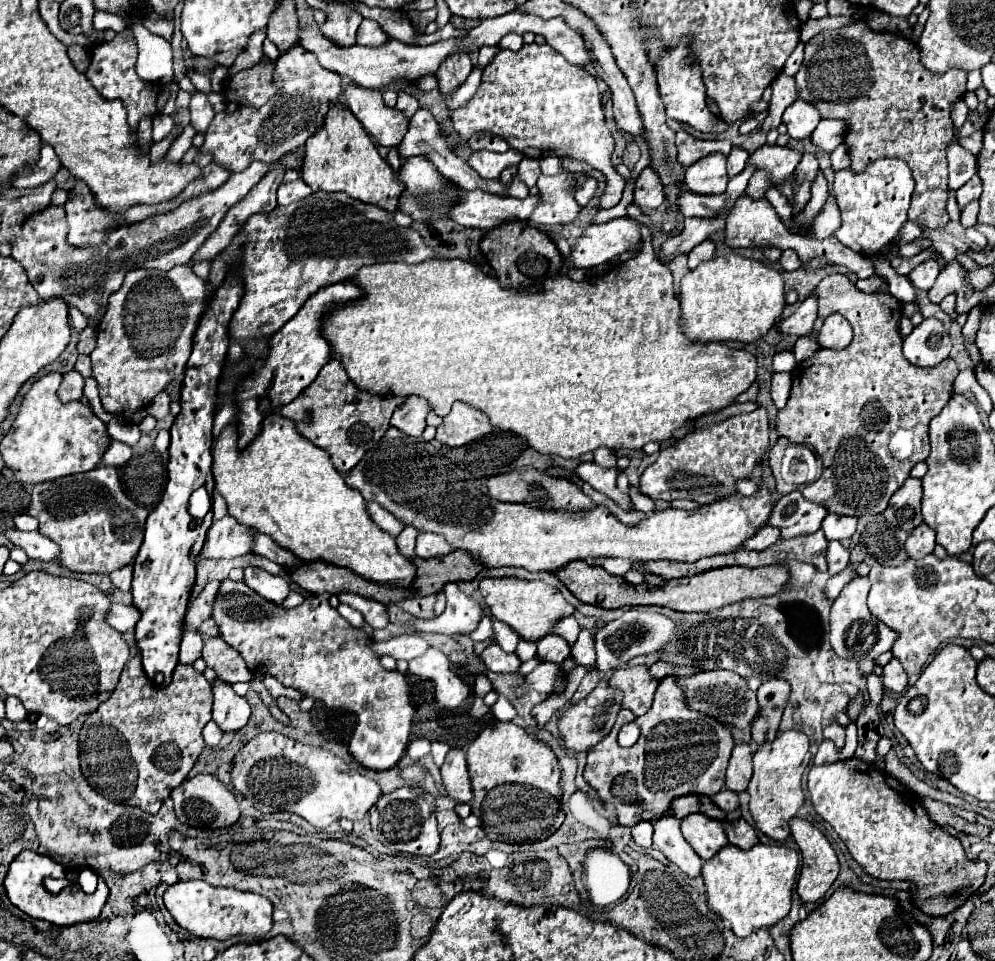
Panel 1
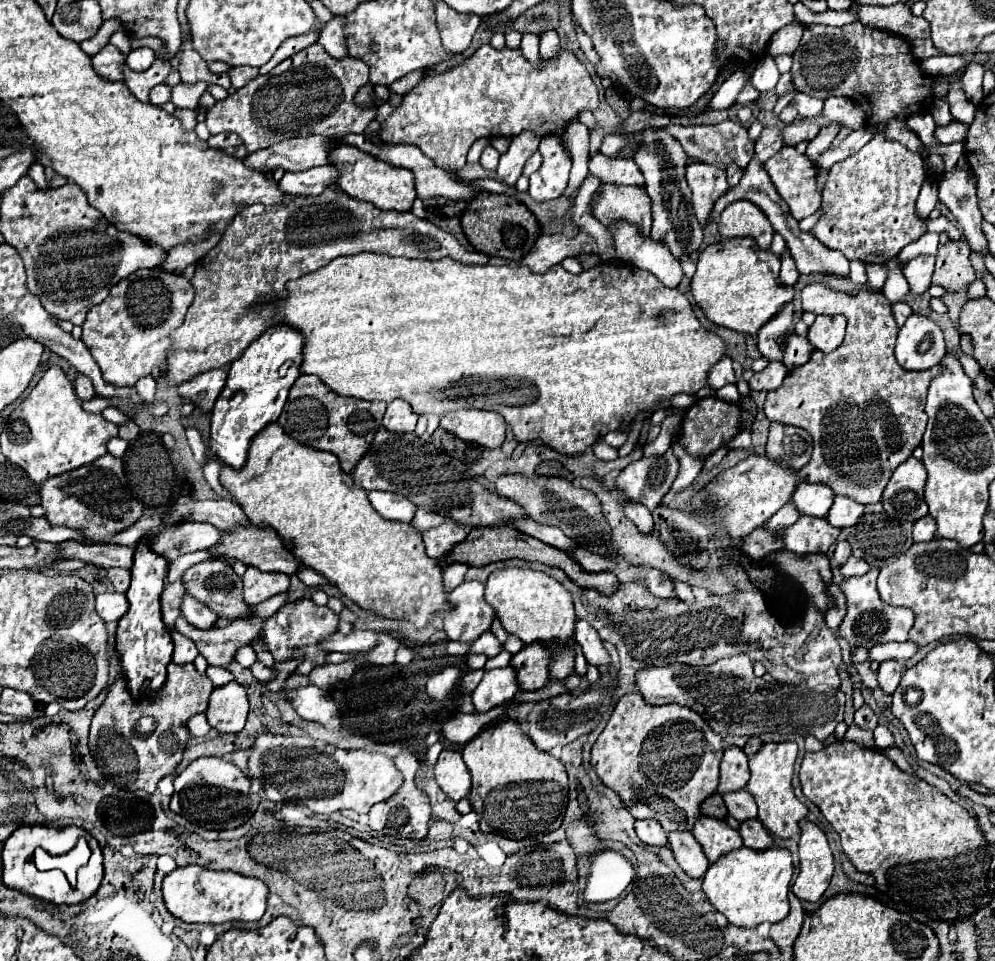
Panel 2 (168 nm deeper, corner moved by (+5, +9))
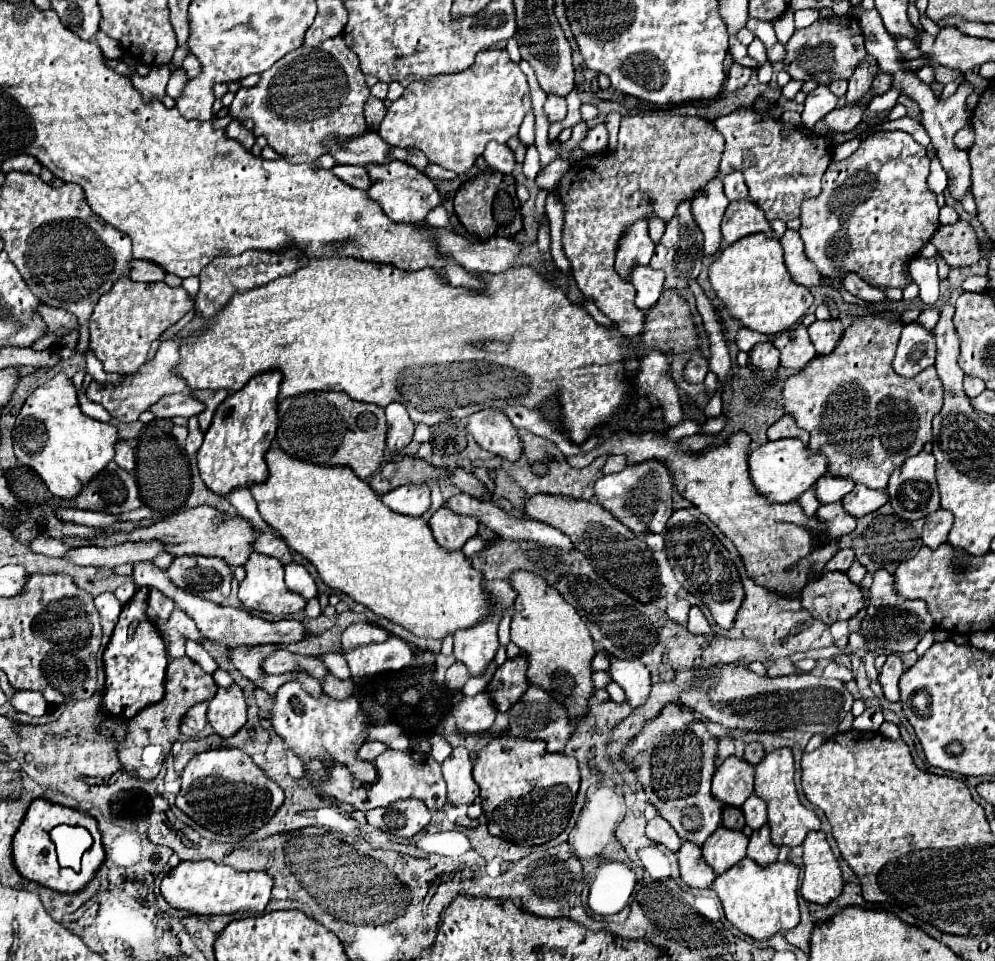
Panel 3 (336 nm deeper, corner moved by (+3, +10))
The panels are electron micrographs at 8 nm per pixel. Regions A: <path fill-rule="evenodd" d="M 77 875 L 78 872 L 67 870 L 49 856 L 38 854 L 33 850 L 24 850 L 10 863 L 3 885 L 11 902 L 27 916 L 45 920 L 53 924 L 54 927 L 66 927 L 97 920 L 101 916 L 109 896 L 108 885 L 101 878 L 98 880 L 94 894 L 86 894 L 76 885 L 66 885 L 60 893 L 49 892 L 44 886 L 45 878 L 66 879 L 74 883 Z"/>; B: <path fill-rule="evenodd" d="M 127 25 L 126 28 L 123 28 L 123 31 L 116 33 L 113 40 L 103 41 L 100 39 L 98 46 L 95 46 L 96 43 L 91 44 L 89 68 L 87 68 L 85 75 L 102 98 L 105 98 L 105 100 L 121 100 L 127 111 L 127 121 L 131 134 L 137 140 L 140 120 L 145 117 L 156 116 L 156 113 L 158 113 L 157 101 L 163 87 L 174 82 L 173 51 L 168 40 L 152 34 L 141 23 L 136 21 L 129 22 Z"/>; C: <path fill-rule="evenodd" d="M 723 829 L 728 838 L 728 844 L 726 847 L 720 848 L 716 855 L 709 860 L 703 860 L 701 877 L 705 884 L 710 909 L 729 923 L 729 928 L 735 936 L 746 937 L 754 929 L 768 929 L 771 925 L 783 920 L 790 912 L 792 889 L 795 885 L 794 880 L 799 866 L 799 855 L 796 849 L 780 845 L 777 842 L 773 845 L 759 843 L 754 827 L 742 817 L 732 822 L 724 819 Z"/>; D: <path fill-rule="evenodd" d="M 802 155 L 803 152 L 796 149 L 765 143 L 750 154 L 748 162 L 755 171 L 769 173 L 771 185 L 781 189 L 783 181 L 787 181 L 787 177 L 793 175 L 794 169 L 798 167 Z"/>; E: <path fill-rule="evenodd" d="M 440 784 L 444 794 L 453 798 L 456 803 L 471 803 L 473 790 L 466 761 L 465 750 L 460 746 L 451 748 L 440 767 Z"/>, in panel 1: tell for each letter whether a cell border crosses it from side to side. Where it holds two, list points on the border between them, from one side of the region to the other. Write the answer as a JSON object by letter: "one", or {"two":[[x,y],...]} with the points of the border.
{"A":"one","B":{"two":[[128,26],[133,31],[137,46],[135,71],[143,79],[156,81],[162,87]]},"C":{"two":[[728,843],[742,848],[752,846],[756,842],[758,843]]},"D":"one","E":"one"}

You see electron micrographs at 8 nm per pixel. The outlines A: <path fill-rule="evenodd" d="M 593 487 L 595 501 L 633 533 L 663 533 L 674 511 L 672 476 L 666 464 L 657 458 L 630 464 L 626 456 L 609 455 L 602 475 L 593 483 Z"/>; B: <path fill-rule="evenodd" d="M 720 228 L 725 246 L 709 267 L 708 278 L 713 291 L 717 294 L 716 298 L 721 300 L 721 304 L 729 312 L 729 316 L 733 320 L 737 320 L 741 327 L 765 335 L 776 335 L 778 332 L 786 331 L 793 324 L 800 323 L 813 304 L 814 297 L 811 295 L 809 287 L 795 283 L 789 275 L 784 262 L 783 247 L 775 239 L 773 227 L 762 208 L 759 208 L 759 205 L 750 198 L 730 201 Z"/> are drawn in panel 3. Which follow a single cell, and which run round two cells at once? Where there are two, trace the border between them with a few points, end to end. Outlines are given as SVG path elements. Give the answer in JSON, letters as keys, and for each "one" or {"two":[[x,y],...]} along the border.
{"A":{"two":[[630,464],[619,471],[602,475]]},"B":{"two":[[773,237],[768,237],[762,232],[755,232],[725,245]]}}

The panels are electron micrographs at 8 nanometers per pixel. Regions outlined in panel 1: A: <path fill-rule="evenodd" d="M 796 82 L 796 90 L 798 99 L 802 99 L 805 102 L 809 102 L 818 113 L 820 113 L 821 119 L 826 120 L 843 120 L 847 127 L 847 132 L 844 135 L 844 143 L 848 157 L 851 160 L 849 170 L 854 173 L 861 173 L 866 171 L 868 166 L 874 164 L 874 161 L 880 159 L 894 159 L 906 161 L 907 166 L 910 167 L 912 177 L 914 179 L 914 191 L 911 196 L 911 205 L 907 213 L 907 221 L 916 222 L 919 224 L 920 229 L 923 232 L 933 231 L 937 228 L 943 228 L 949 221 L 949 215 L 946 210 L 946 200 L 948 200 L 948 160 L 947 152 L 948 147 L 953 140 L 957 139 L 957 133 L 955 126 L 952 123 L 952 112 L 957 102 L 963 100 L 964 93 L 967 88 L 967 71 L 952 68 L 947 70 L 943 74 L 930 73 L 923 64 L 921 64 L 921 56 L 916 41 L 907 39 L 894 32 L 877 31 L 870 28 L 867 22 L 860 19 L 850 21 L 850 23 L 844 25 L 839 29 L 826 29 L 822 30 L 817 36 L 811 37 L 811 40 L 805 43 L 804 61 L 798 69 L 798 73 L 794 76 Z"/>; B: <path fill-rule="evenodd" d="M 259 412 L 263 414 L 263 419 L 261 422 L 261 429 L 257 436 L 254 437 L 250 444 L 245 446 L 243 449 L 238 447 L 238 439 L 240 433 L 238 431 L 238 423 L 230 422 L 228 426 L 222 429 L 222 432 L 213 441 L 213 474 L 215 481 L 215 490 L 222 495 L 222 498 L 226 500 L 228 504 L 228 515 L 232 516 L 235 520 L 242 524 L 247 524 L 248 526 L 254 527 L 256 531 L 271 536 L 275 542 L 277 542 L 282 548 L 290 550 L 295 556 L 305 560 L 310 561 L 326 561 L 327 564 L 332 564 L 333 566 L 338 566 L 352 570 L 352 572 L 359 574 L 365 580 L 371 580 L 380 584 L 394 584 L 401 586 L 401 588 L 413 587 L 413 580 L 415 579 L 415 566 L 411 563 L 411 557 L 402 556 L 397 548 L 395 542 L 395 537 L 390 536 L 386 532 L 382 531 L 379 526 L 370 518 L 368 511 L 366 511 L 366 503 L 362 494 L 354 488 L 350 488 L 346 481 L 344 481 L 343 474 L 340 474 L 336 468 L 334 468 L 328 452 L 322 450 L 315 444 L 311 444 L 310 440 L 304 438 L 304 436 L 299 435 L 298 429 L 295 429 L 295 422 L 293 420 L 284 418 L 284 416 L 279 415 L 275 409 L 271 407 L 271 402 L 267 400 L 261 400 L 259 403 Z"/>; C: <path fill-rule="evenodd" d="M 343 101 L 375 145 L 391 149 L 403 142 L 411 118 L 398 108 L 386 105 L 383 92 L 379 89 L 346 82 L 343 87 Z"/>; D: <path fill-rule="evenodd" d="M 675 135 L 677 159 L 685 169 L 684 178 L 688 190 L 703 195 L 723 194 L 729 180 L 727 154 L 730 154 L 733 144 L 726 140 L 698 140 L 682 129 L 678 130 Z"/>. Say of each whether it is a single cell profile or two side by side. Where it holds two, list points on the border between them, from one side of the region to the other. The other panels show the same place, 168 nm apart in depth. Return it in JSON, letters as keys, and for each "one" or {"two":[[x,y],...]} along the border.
{"A":"one","B":"one","C":"one","D":{"two":[[726,155],[720,151],[715,151],[697,159],[684,168]]}}

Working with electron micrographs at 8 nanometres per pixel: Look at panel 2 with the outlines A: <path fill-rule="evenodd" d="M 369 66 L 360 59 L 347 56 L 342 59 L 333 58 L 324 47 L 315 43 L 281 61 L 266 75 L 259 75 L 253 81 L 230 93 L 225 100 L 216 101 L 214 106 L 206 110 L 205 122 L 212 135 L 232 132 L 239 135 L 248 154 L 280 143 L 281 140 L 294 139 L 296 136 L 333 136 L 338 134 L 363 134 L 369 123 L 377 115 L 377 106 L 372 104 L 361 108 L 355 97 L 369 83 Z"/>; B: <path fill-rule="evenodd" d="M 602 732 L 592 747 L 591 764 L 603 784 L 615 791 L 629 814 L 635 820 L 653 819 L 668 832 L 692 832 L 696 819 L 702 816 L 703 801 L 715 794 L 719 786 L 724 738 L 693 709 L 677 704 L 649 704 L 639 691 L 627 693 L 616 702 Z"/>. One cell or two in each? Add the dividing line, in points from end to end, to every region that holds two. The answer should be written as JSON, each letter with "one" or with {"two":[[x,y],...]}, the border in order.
{"A":"one","B":"one"}

